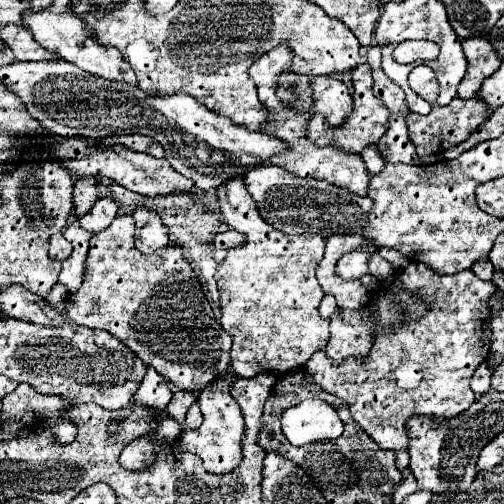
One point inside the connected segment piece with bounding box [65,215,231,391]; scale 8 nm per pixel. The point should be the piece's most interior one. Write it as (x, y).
(155, 305)

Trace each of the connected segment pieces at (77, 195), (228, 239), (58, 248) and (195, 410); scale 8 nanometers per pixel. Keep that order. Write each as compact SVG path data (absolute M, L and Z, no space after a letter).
M77 179L73 185L73 203L75 203L75 215L85 215L95 201L99 199L97 193L99 179Z
M225 231L225 233L217 233L213 237L213 247L215 249L231 249L237 247L243 241L243 235L239 235L237 231Z
M55 233L51 237L51 257L57 259L57 261L65 261L69 255L71 255L71 243L63 237L63 233Z
M193 403L187 411L187 419L185 419L185 425L183 427L199 427L203 421L203 415L199 411L199 403Z

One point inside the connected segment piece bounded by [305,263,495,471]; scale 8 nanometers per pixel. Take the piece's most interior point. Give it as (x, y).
(423, 366)

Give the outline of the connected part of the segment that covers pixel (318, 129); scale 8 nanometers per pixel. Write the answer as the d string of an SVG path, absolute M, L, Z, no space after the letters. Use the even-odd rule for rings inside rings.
M367 63L359 65L352 70L353 83L353 113L349 115L347 123L343 123L343 127L335 127L331 129L321 115L315 115L309 125L307 125L307 137L313 139L315 145L327 145L327 143L335 143L337 147L343 147L345 151L351 153L361 153L363 147L367 147L367 143L379 143L381 135L387 131L387 117L389 117L389 109L387 105L373 95L373 77L371 77L371 67Z

